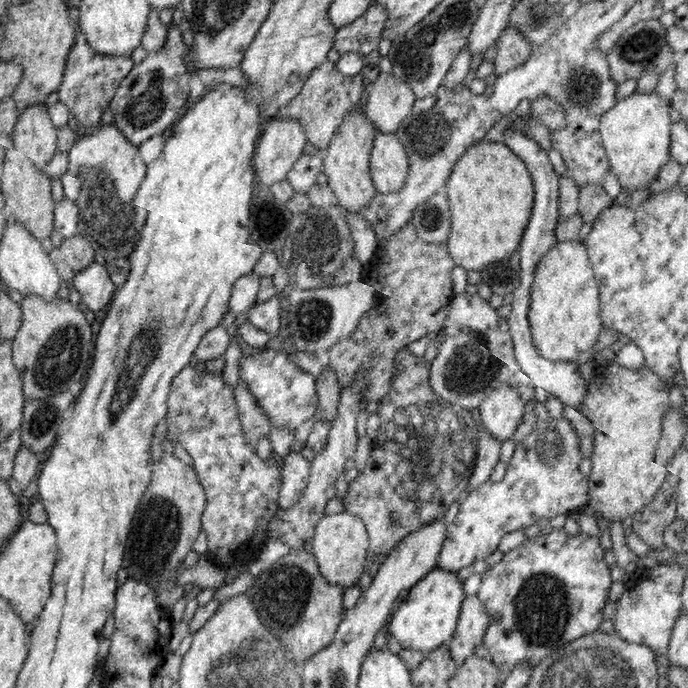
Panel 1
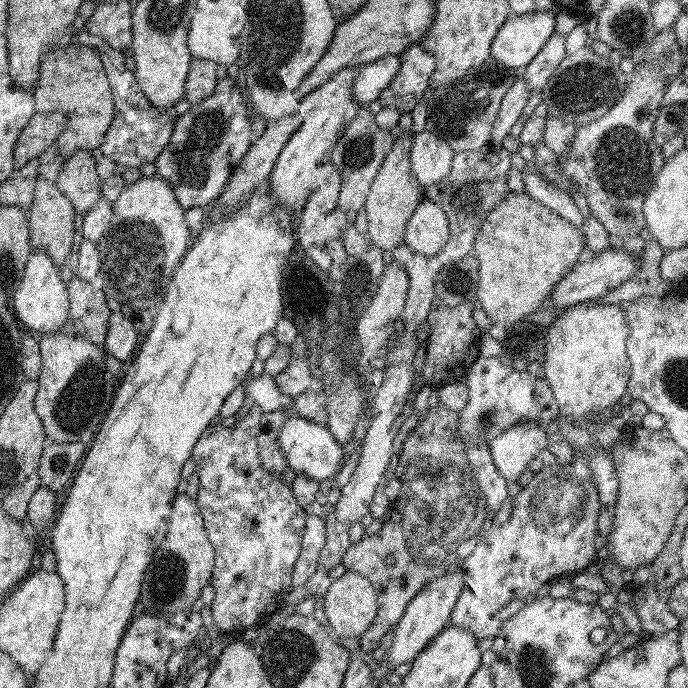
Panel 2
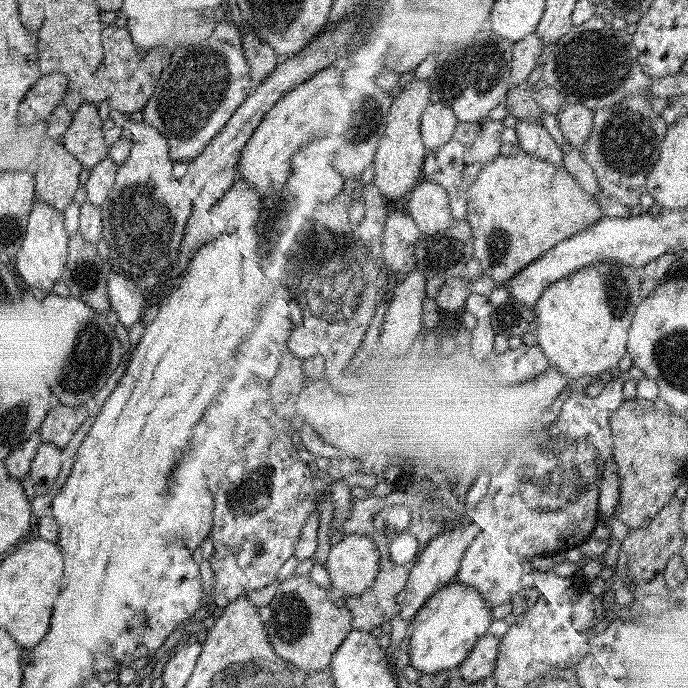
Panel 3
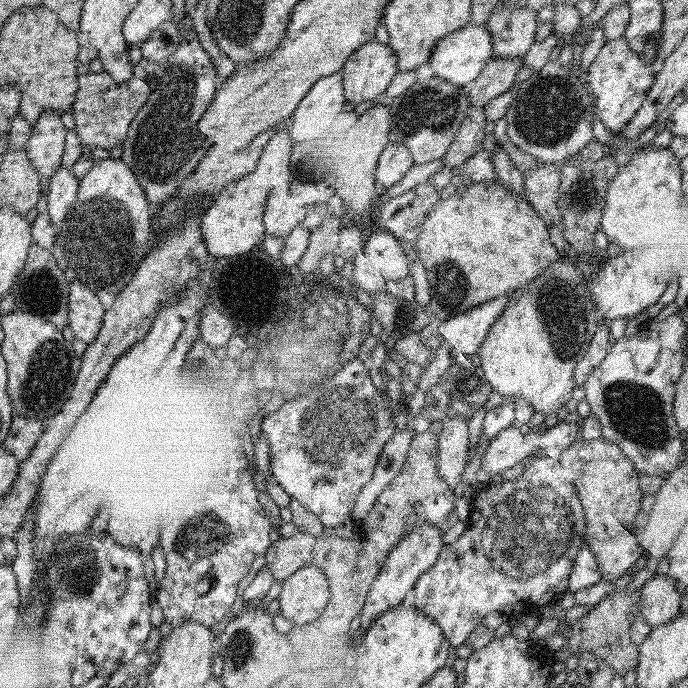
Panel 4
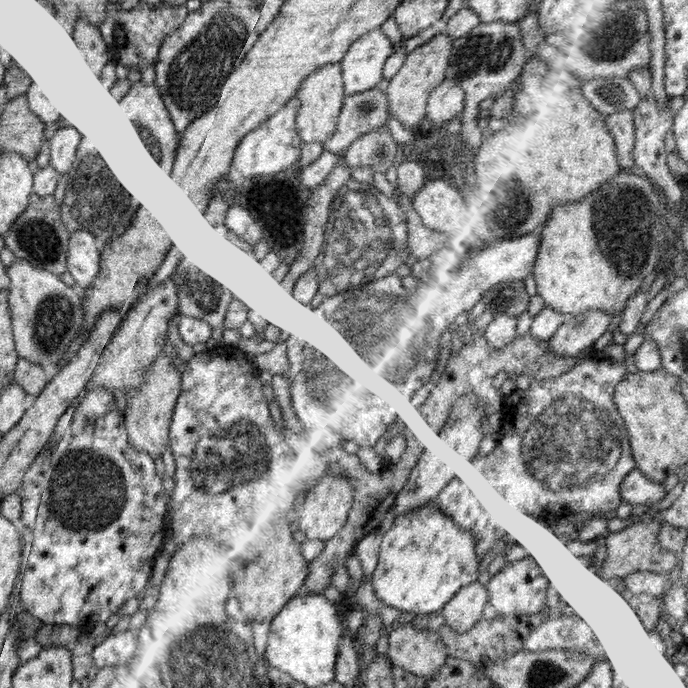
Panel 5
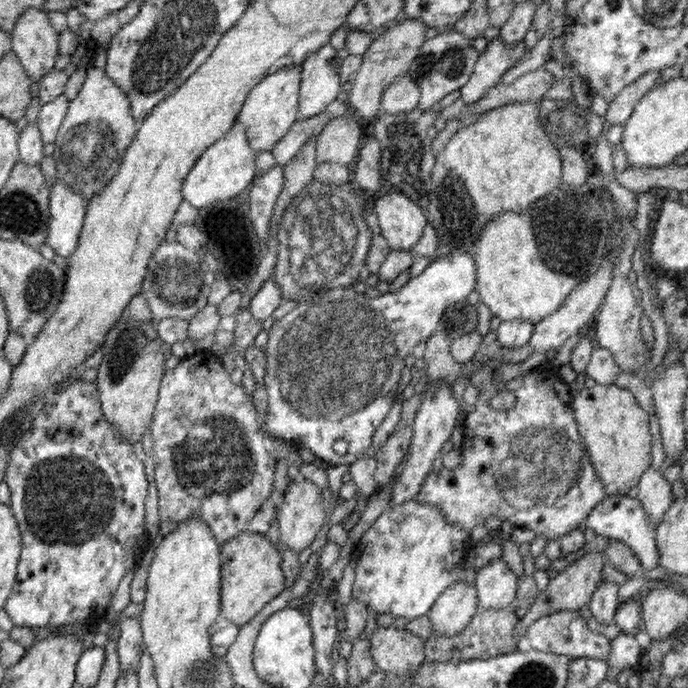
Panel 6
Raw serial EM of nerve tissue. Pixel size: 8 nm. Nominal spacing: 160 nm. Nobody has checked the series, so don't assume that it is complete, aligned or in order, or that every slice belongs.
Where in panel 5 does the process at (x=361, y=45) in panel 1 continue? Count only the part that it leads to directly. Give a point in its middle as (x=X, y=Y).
(x=424, y=5)

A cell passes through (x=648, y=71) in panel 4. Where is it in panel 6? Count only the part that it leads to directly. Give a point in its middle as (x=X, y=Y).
(x=608, y=45)

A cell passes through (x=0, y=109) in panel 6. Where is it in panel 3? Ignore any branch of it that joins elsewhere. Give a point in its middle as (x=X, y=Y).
(x=58, y=178)

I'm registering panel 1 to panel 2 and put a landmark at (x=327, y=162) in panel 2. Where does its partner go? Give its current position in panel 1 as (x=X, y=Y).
(x=284, y=106)

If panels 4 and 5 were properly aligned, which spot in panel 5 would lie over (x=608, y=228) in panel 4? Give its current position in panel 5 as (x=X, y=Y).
(x=679, y=155)

